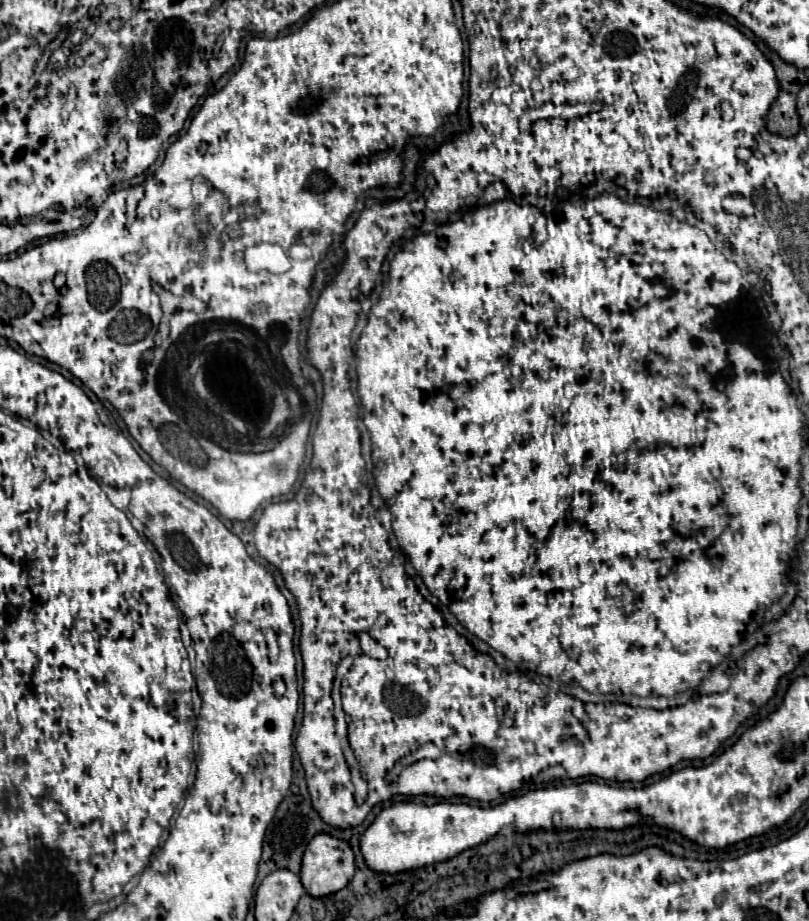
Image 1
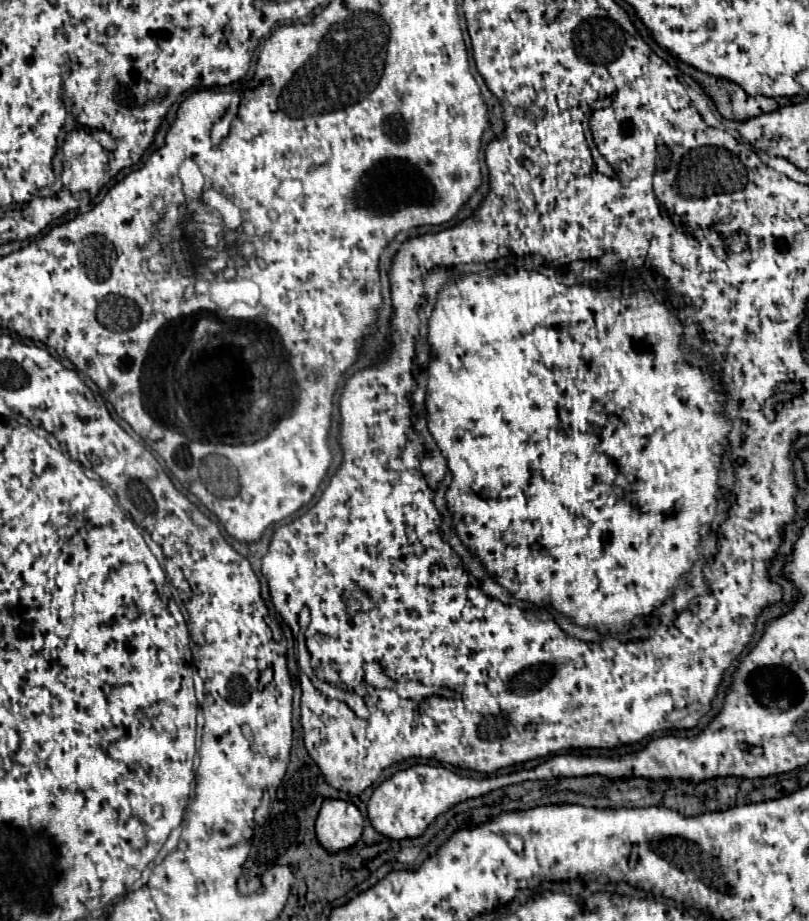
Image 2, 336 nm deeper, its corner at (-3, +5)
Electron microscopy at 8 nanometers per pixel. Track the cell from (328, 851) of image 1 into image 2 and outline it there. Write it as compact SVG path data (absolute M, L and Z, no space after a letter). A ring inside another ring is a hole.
M325 799L315 829L319 843L329 853L337 853L359 841L363 831L363 817L351 801Z

